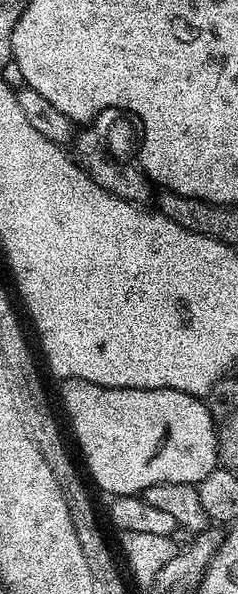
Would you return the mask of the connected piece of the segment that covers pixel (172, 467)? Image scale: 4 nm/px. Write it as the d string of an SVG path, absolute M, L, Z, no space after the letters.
M71 378L60 383L61 402L93 482L109 496L144 495L151 484L196 484L218 469L217 433L208 405L198 395L171 388L140 390L91 384Z

